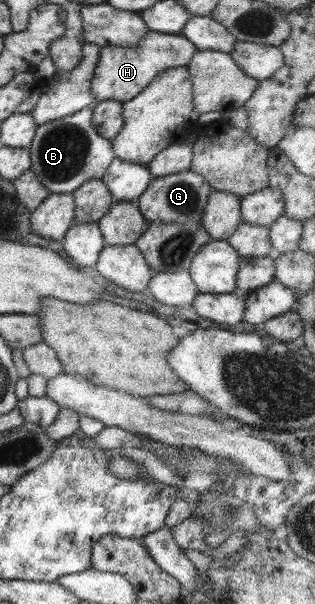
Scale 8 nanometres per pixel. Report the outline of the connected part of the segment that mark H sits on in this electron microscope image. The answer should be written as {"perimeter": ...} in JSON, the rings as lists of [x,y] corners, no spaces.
{"perimeter":[[[149,30],[140,43],[133,47],[100,47],[90,83],[93,104],[108,99],[121,103],[133,99],[133,96],[141,93],[161,71],[186,66],[196,51],[196,47],[180,34],[165,35]]]}

